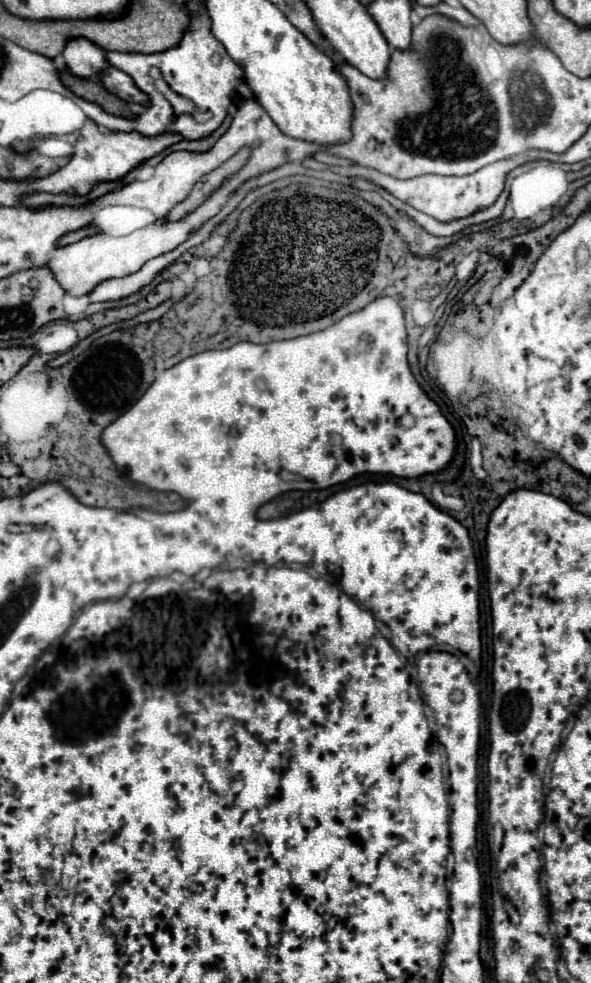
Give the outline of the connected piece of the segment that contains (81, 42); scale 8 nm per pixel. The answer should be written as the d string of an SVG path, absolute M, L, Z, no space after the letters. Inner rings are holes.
M72 39L64 49L64 59L72 75L82 79L96 79L98 71L106 67L106 53L88 39Z

